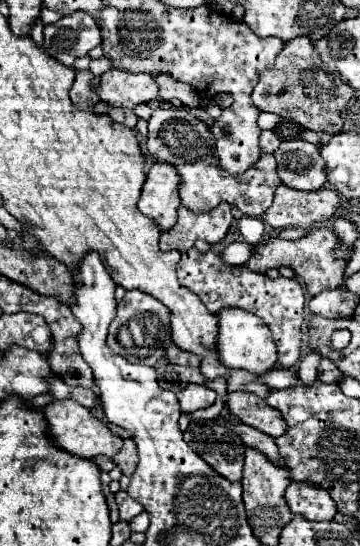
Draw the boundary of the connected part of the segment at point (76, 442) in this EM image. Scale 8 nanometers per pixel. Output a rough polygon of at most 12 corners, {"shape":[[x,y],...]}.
{"shape":[[74,400],[42,410],[54,442],[82,458],[112,458],[124,440]]}

